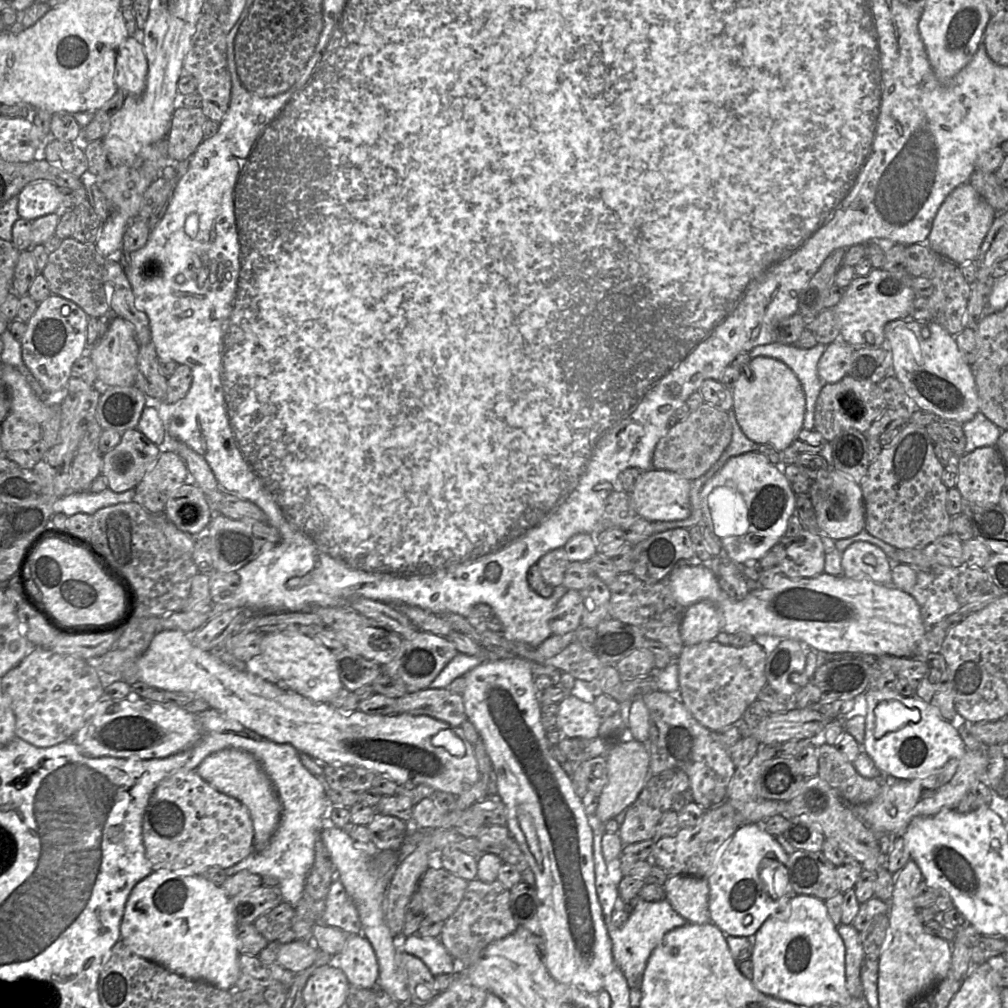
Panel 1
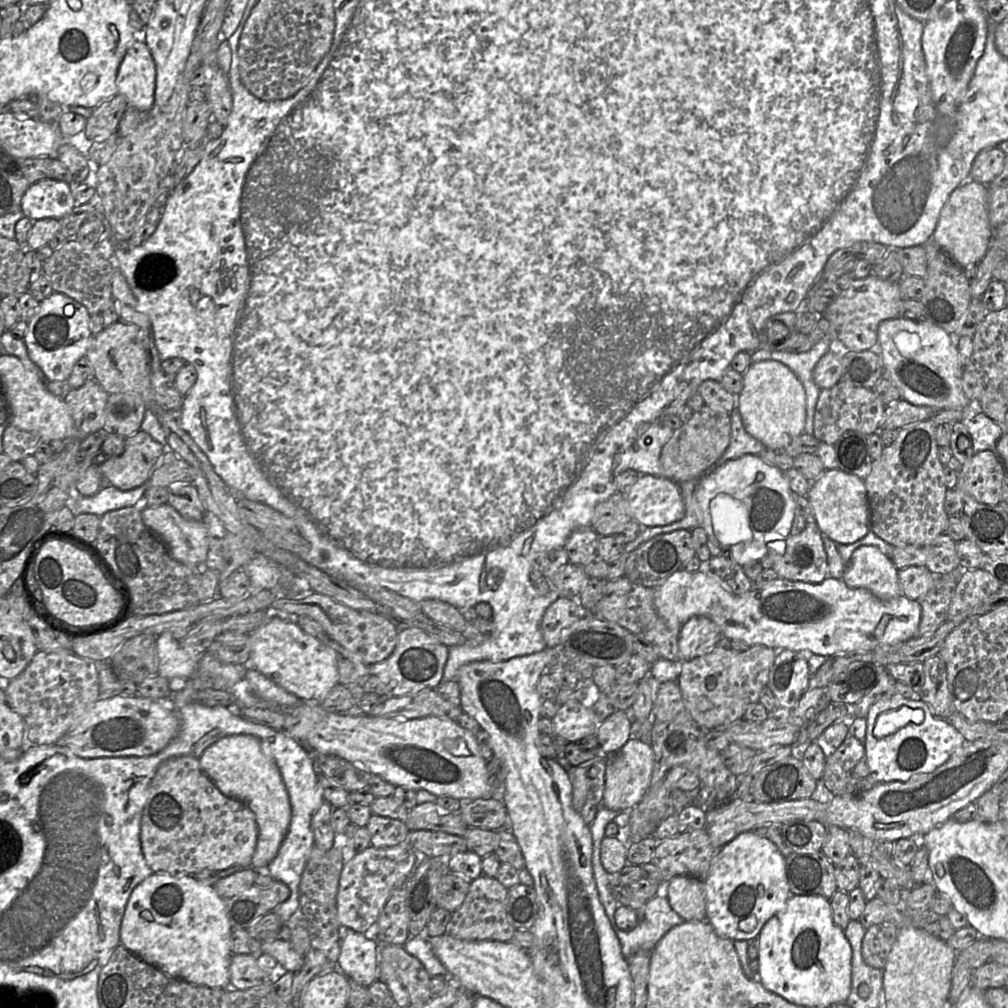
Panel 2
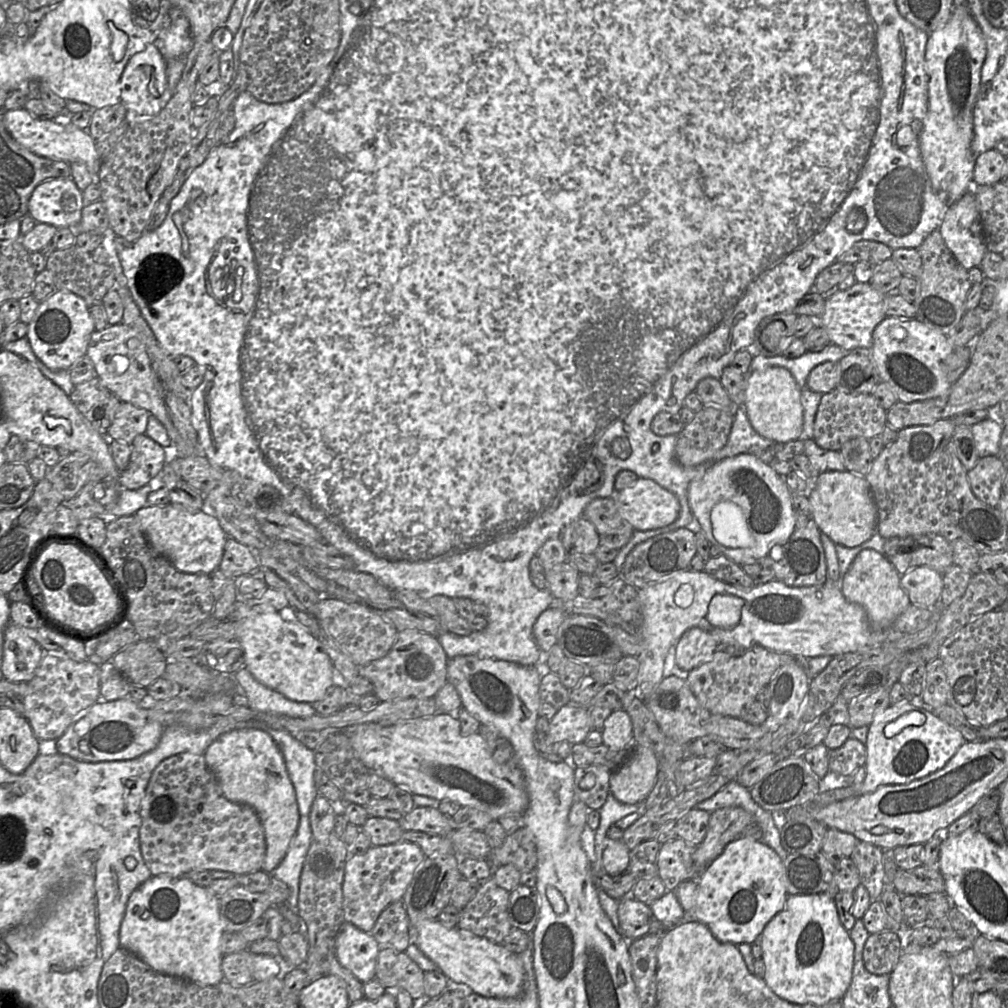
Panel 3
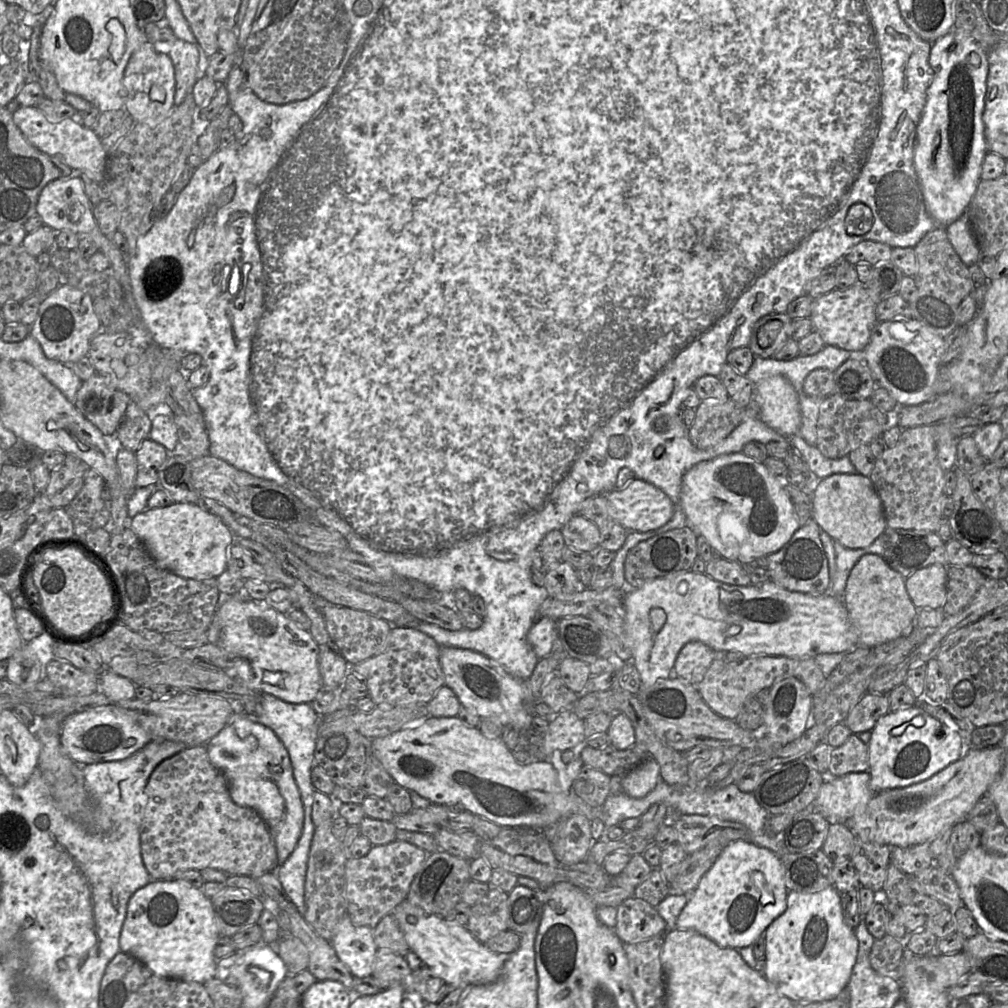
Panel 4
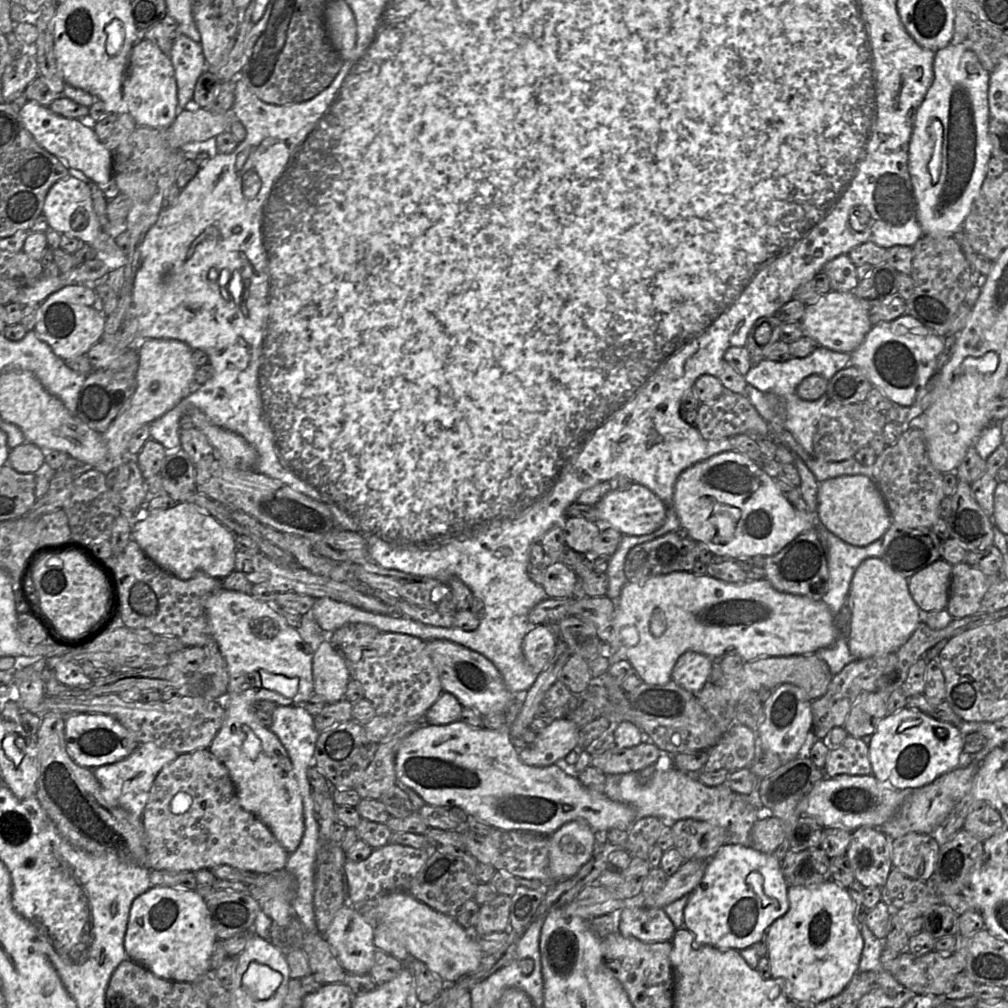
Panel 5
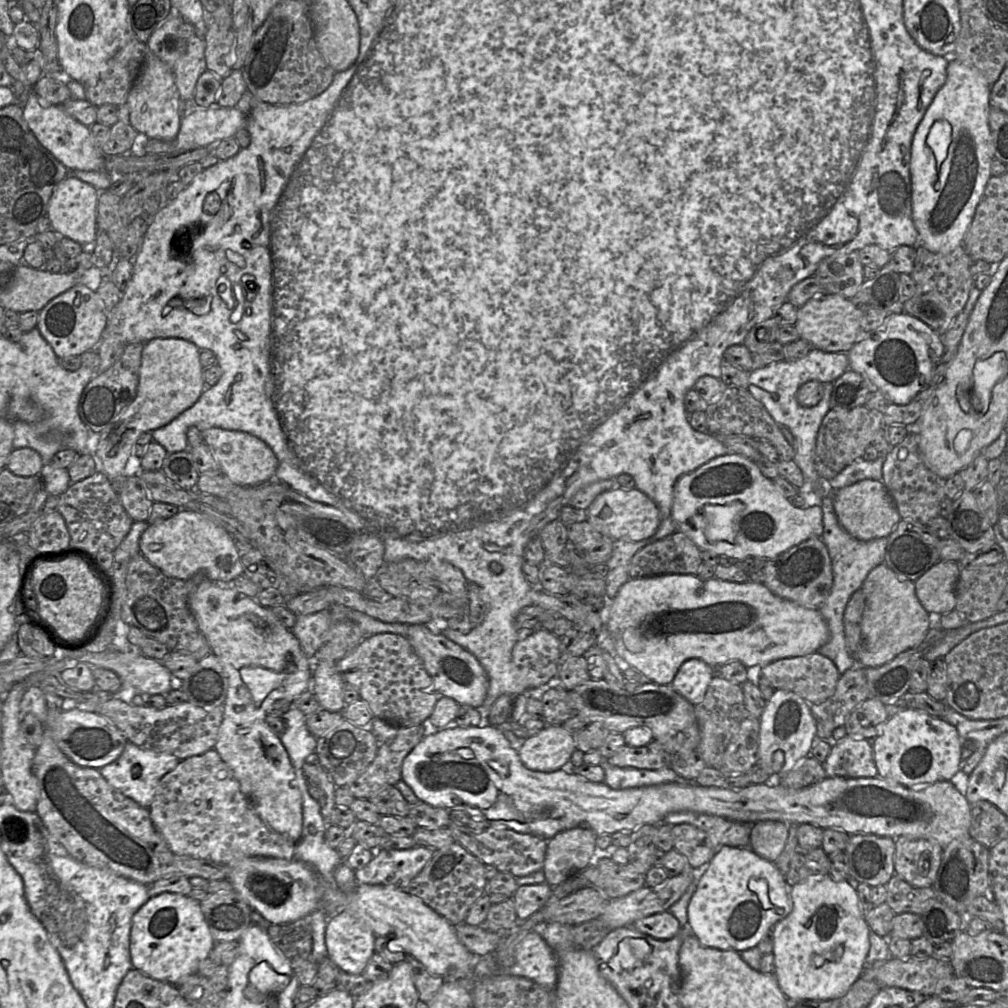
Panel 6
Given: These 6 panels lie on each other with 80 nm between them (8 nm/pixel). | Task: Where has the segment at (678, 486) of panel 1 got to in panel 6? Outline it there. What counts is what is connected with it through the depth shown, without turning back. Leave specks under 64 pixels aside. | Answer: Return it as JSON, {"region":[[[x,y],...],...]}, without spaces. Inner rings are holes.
{"region":[[[618,486],[602,492],[586,510],[587,521],[602,536],[612,540],[641,541],[653,536],[661,524],[660,510],[655,502],[639,489]]]}

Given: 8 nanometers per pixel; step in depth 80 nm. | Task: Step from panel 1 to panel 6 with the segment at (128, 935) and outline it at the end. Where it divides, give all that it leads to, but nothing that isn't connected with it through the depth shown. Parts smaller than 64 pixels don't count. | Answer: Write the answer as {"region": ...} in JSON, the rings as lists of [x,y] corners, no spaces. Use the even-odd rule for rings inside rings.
{"region":[[[161,893],[149,898],[132,916],[129,936],[131,965],[153,979],[173,984],[180,978],[197,974],[200,963],[209,957],[214,945],[215,940],[201,910],[200,902],[188,895]]]}

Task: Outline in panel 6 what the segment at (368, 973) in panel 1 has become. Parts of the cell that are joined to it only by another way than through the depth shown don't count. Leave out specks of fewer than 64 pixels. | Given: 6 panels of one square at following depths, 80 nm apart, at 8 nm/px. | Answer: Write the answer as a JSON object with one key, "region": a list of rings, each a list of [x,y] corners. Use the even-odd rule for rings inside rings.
{"region":[[[347,911],[329,919],[325,930],[328,958],[349,974],[362,974],[375,953],[375,934],[360,919]]]}

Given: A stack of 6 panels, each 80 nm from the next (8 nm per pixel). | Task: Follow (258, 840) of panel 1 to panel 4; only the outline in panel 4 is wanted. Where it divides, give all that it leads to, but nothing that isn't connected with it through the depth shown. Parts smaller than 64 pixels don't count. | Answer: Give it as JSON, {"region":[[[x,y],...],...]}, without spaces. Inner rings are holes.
{"region":[[[237,712],[204,746],[211,763],[226,777],[233,802],[255,810],[267,824],[279,867],[295,849],[304,823],[304,807],[287,749],[270,728]]]}

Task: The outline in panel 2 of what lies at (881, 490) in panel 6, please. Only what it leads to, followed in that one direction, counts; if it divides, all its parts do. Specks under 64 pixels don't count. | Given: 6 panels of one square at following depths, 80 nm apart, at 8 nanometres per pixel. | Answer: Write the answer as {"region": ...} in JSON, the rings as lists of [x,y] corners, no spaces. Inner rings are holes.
{"region":[[[839,469],[826,470],[810,482],[807,493],[819,530],[837,544],[852,544],[870,531],[870,506],[865,482]]]}

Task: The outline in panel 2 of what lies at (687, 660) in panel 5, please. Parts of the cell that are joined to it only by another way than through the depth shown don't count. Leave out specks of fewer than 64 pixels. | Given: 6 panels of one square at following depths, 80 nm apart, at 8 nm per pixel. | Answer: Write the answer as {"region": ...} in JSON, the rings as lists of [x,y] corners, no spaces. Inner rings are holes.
{"region":[[[704,616],[691,617],[680,629],[678,637],[680,660],[692,660],[708,653],[722,637],[722,631],[711,619]]]}

